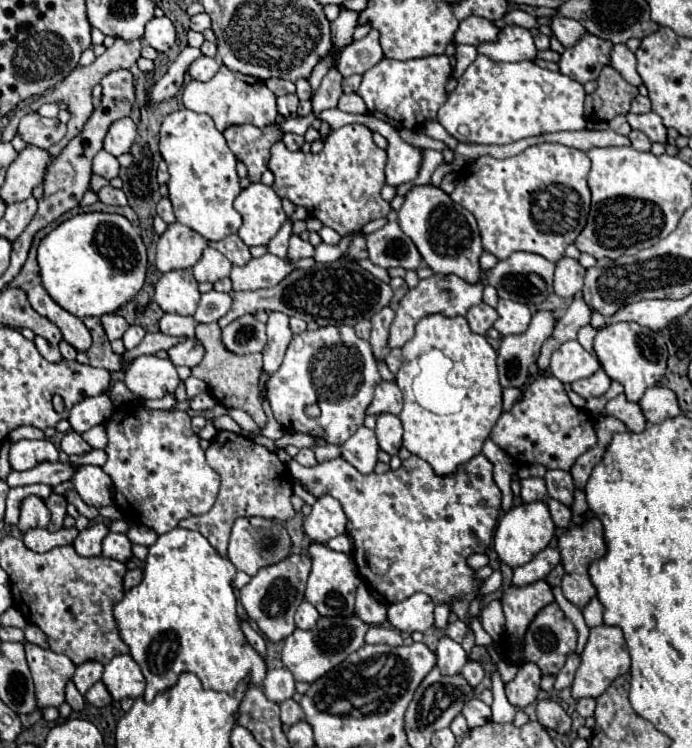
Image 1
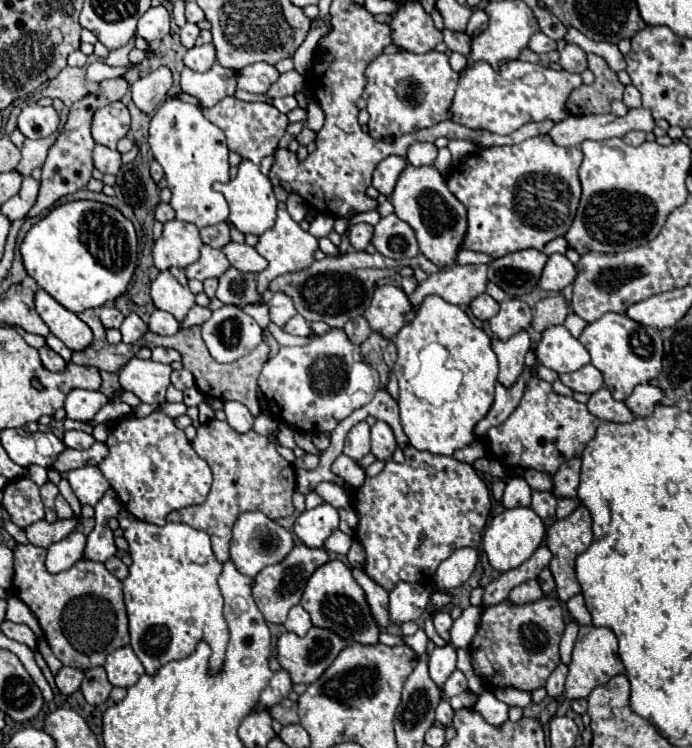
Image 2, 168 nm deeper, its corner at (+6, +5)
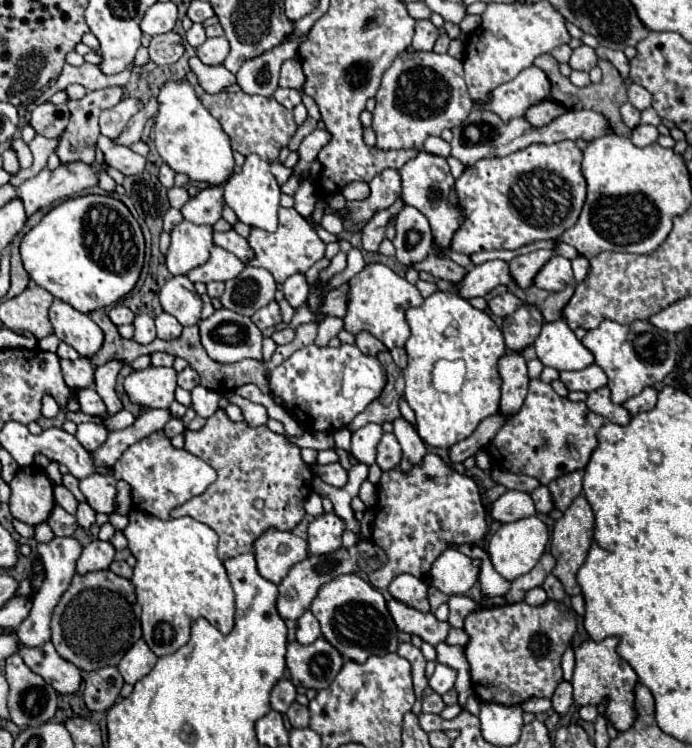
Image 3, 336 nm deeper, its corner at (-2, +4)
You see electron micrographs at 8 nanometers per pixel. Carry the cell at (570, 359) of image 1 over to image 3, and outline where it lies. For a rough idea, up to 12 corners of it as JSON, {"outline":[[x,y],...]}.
{"outline":[[565,320],[535,340],[543,366],[583,370],[595,362]]}

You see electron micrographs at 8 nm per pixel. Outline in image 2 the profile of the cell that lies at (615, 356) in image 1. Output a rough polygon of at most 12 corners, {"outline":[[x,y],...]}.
{"outline":[[605,313],[579,341],[611,395],[661,373],[663,339],[625,313]]}

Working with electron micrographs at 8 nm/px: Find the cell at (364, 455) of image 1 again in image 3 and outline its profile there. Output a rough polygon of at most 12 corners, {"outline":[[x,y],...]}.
{"outline":[[379,424],[353,432],[351,454],[375,462],[375,448],[383,436]]}

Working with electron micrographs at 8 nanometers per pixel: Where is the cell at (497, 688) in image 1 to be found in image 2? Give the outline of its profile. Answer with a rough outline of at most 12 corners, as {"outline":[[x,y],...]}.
{"outline":[[477,697],[473,709],[493,727],[509,719],[497,697]]}

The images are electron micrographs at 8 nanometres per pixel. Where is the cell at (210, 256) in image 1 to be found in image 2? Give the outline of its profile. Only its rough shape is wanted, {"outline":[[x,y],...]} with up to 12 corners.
{"outline":[[203,245],[201,257],[185,267],[187,279],[221,277],[231,263]]}

